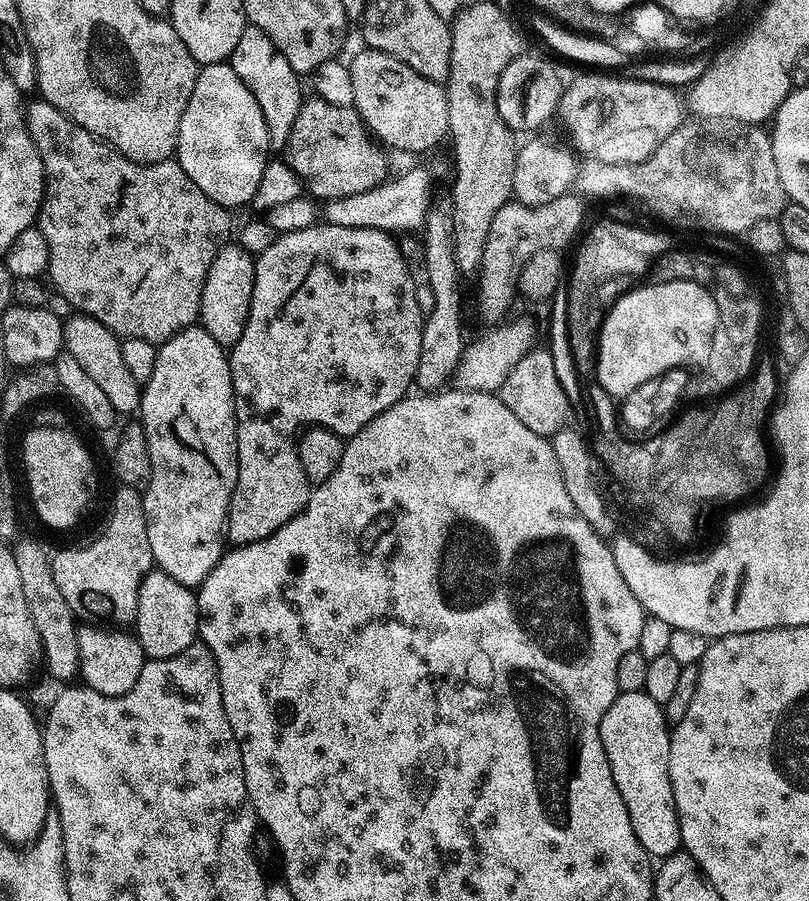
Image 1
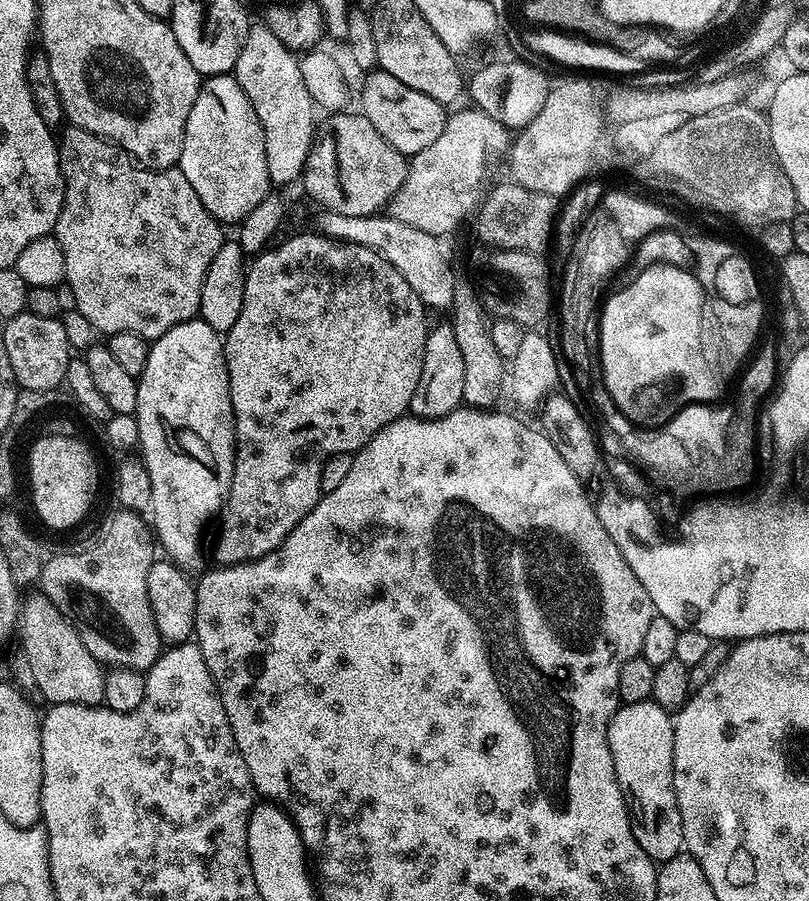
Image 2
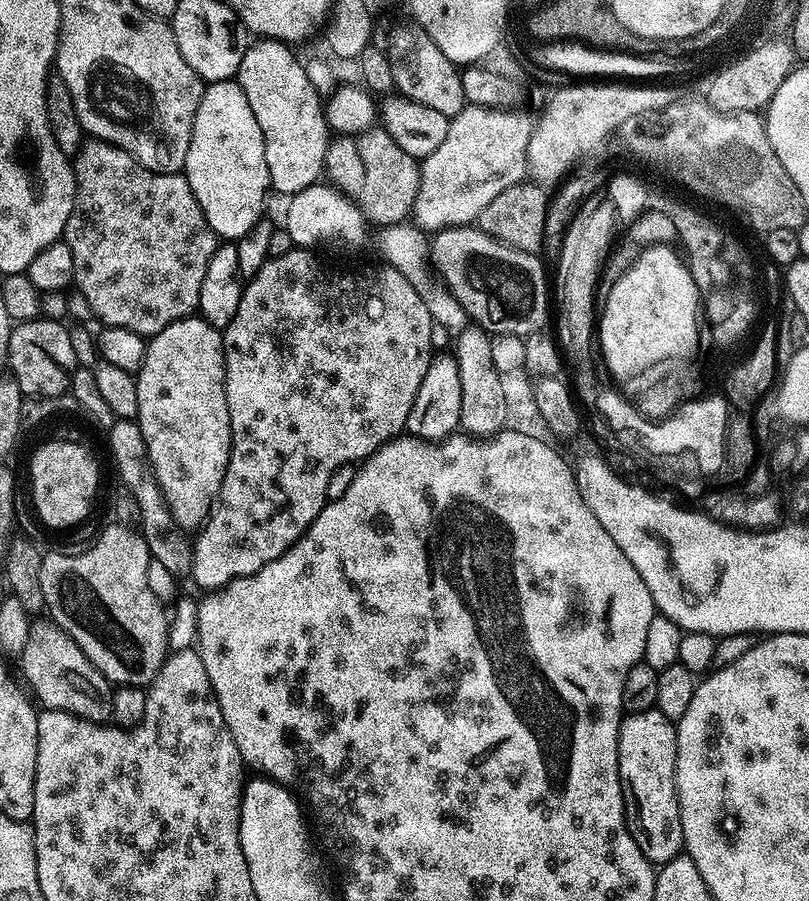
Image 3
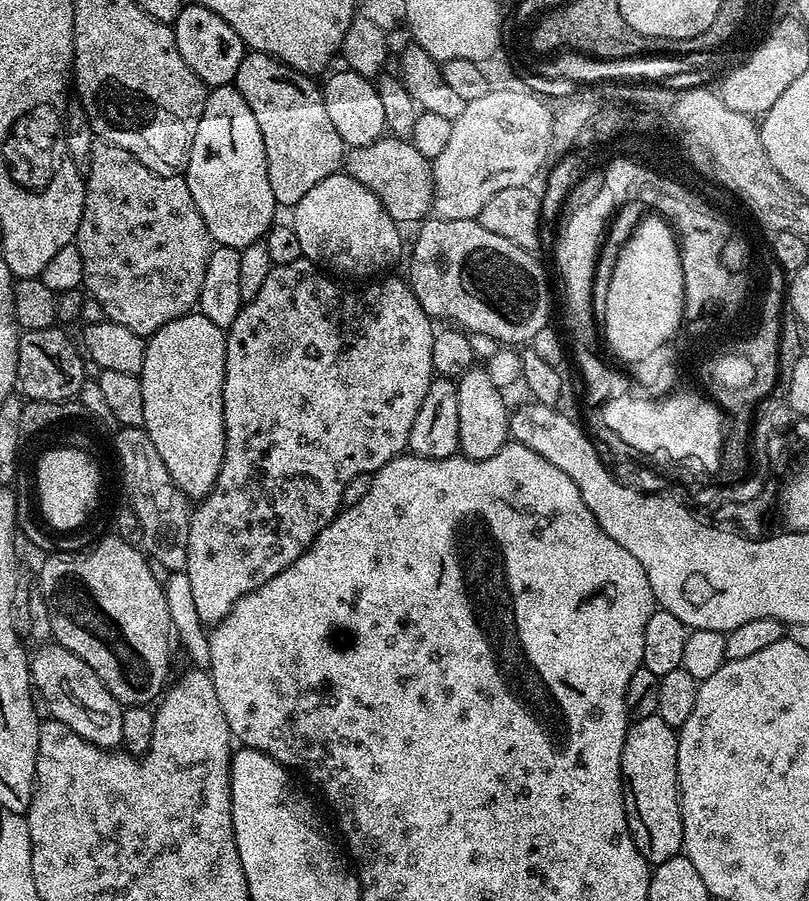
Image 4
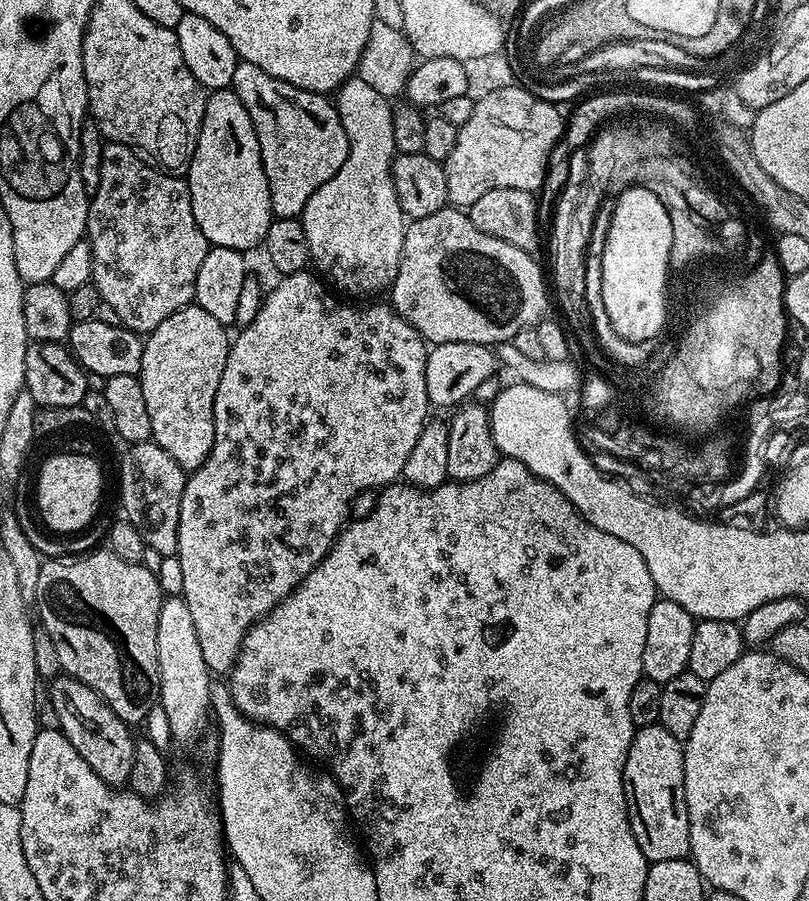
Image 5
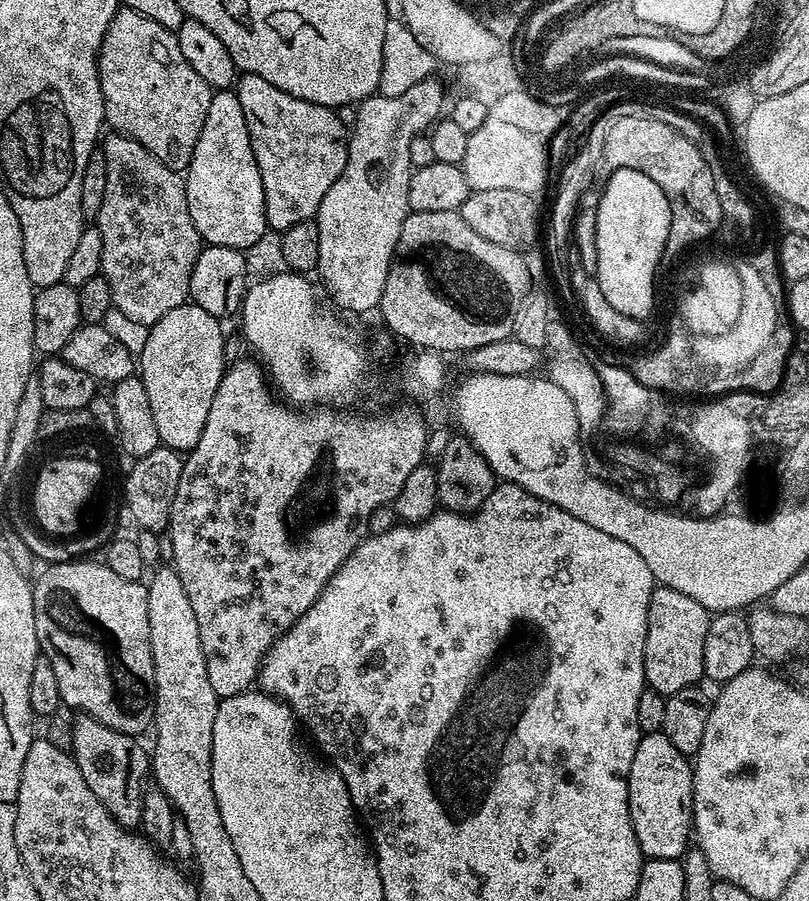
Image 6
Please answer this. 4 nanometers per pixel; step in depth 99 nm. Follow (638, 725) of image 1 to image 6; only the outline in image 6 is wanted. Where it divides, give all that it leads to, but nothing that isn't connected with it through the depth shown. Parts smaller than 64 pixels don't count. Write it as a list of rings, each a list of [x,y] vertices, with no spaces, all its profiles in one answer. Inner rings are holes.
[[[663,730],[641,735],[638,750],[634,750],[634,762],[630,762],[628,775],[628,805],[638,846],[649,860],[680,860],[690,847],[692,826],[692,766],[693,761],[682,754],[666,738]]]

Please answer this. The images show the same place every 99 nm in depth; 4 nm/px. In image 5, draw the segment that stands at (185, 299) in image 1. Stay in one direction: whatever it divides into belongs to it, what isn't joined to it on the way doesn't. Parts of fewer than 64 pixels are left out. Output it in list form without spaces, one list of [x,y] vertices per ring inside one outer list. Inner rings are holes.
[[[105,143],[100,161],[102,162],[102,178],[98,184],[98,190],[91,193],[88,201],[88,231],[86,239],[92,248],[91,283],[95,284],[101,301],[110,303],[112,309],[115,309],[120,323],[125,328],[132,332],[147,334],[155,330],[162,322],[166,322],[166,318],[170,318],[170,314],[187,308],[189,304],[195,301],[198,266],[202,266],[202,261],[206,259],[210,245],[206,234],[202,234],[202,230],[198,230],[198,222],[194,222],[194,210],[190,202],[190,190],[188,189],[187,179],[153,166],[151,163],[146,162],[143,155],[137,154],[133,149],[126,147],[124,144]]]

